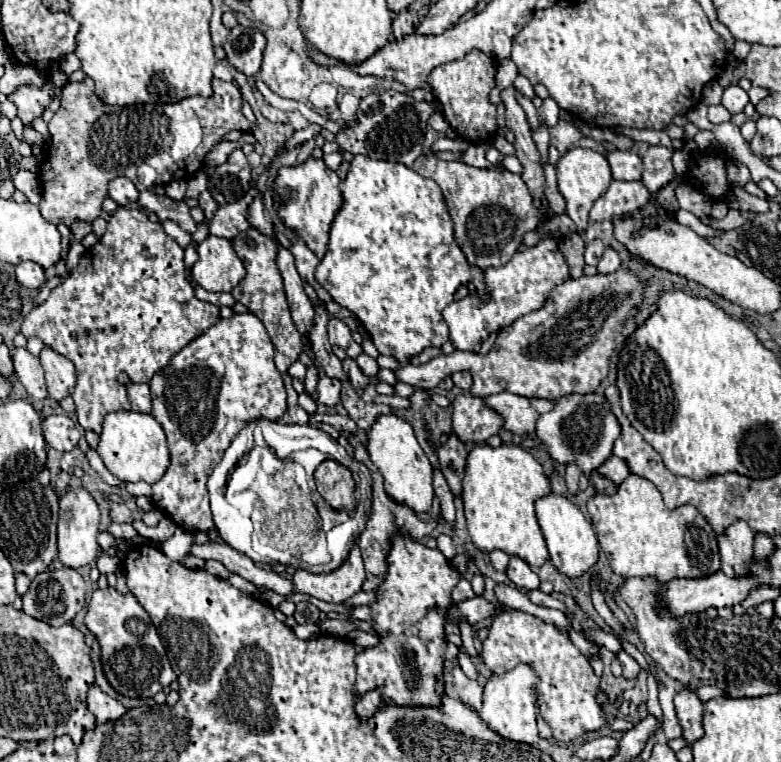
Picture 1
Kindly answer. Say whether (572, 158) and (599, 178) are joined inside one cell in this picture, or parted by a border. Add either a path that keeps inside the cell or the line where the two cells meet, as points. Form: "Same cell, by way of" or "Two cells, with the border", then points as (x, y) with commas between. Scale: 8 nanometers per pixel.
Same cell, by way of (587, 173)

